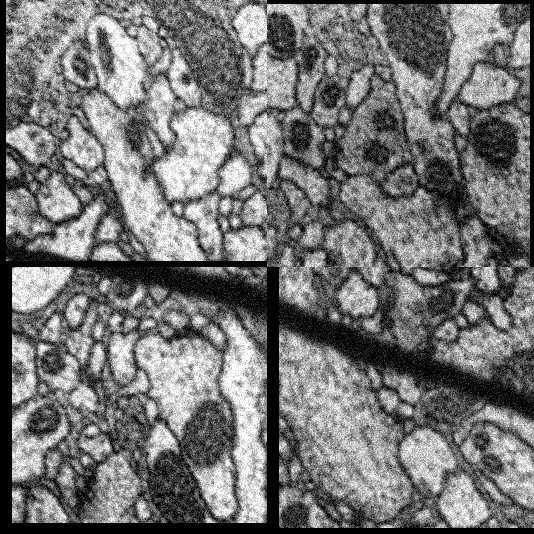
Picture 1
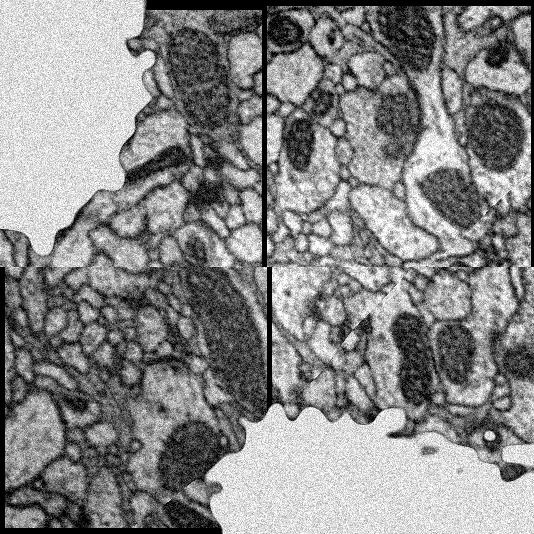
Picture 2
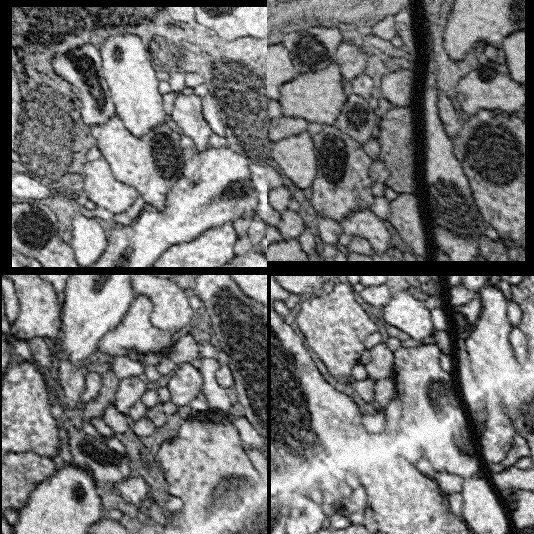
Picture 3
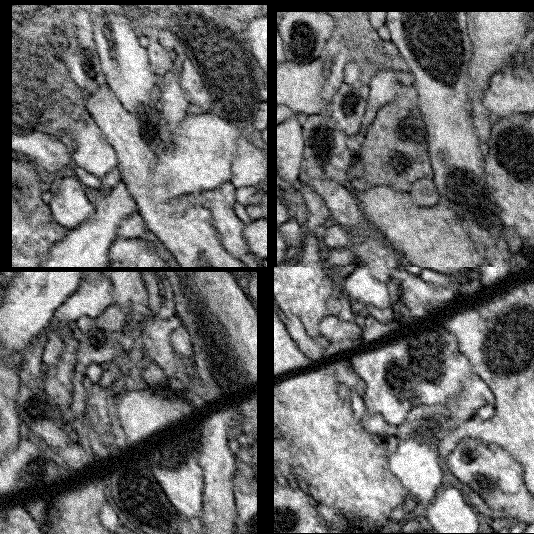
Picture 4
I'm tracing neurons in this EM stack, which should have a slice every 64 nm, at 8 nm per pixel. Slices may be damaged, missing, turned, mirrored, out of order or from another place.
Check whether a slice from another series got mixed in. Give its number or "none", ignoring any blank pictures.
none

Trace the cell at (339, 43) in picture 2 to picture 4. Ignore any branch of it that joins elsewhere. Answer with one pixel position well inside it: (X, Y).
(336, 54)

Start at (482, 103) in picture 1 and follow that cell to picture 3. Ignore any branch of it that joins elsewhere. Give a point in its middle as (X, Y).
(489, 87)

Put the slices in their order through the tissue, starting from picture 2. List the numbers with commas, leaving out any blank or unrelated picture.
2, 3, 4, 1

